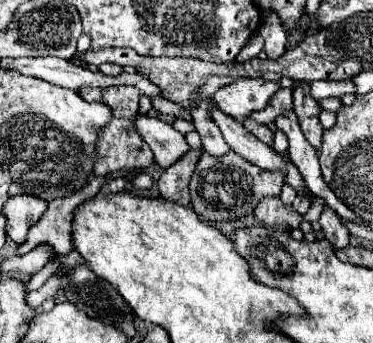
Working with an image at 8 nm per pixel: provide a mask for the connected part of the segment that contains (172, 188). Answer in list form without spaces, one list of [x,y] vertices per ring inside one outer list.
[[[203,148],[186,152],[178,162],[174,162],[170,168],[164,170],[164,174],[158,180],[158,190],[160,198],[174,202],[174,204],[184,204],[188,206],[190,194],[188,194],[188,182],[194,172],[194,164],[199,160]]]

